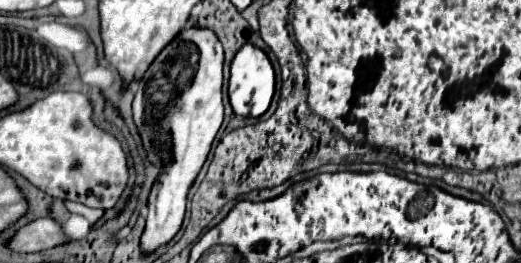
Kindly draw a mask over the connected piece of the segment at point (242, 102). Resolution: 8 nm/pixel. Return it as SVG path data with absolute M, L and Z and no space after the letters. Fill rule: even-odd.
M244 45L234 57L230 73L232 75L230 75L228 95L230 95L230 105L234 113L240 117L248 117L248 115L260 117L262 113L266 113L274 95L274 69L272 69L270 59L254 45Z

